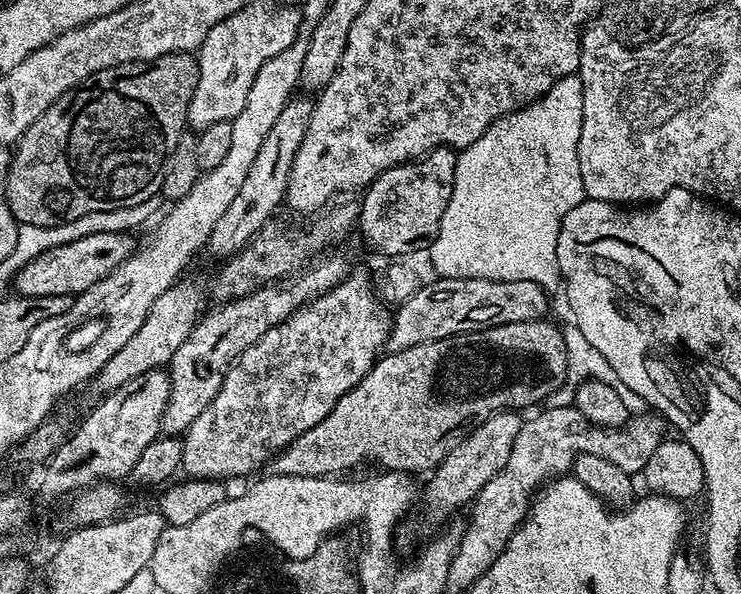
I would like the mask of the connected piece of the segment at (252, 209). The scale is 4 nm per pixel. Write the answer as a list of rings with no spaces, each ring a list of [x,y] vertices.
[[[293,98],[288,105],[278,114],[278,122],[266,134],[262,146],[258,149],[258,155],[254,158],[250,170],[246,173],[246,179],[242,181],[242,187],[234,202],[218,218],[214,230],[210,230],[210,238],[206,245],[207,251],[212,251],[219,258],[233,256],[240,252],[262,230],[262,226],[277,215],[276,207],[285,203],[288,195],[288,179],[290,178],[290,166],[294,166],[294,156],[298,154],[298,146],[302,146],[302,138],[306,138],[306,126],[310,122],[313,101]]]

